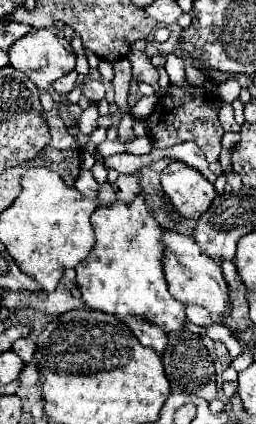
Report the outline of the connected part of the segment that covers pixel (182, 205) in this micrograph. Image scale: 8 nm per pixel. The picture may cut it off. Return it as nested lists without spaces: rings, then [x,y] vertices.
[[[172,161],[160,175],[164,193],[184,219],[198,219],[214,201],[214,185],[194,167]]]

